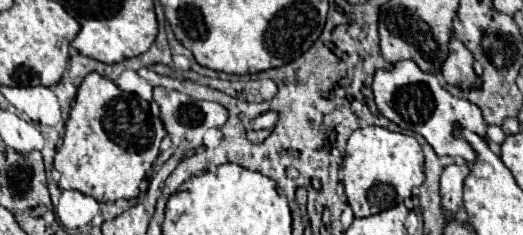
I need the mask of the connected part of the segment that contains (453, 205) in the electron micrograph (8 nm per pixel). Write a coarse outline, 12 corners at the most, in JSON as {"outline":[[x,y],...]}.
{"outline":[[451,164],[441,174],[447,218],[461,210],[467,166]]}

